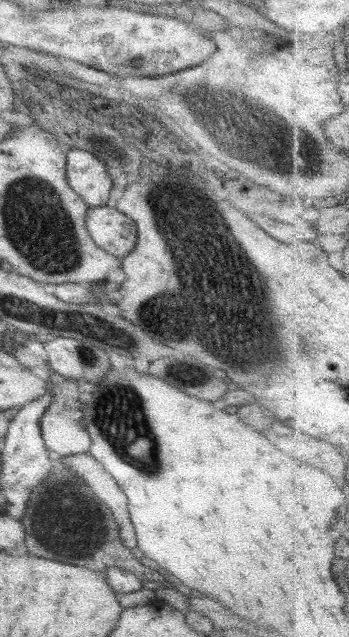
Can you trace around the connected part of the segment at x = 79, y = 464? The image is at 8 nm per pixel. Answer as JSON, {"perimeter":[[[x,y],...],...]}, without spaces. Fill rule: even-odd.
{"perimeter":[[[87,454],[63,456],[61,464],[65,468],[69,468],[77,478],[81,478],[85,482],[85,486],[89,486],[101,503],[109,508],[118,525],[119,538],[123,546],[129,549],[137,548],[135,532],[129,521],[127,500],[125,500],[121,488],[115,484],[115,480],[103,470],[103,466]]]}

